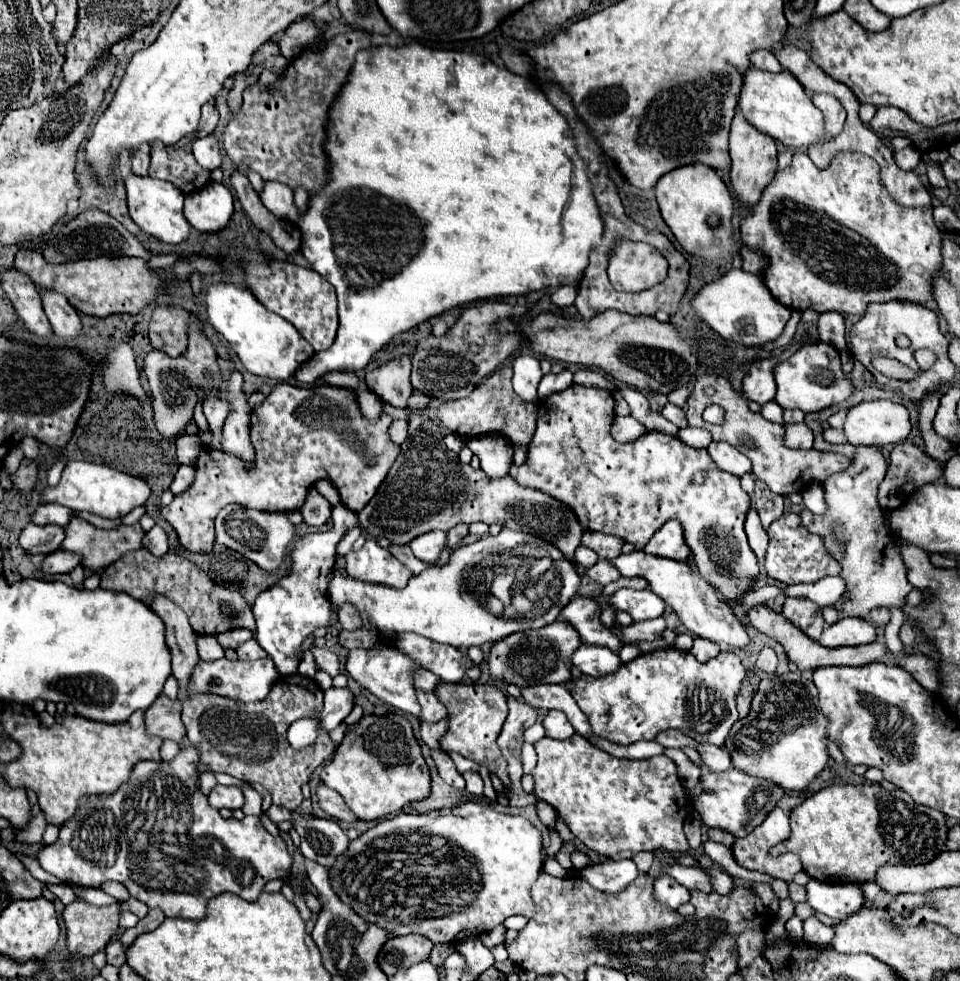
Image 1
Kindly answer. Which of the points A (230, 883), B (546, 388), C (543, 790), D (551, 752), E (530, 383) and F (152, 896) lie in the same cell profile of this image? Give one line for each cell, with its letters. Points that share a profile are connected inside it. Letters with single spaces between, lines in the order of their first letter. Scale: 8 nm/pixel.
A F
B
C D
E

